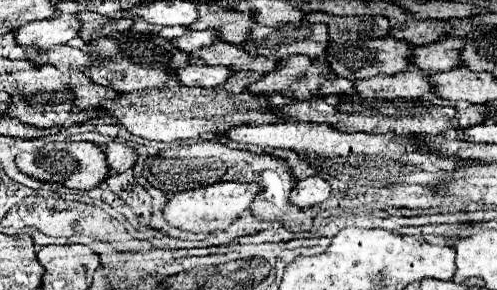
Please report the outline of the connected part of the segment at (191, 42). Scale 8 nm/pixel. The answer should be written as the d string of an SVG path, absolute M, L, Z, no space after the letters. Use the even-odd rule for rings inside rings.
M189 31L187 35L173 39L171 45L179 51L193 53L193 51L199 51L203 45L211 45L211 41L215 41L215 39L219 39L219 37L215 37L215 33L211 33L211 31Z

